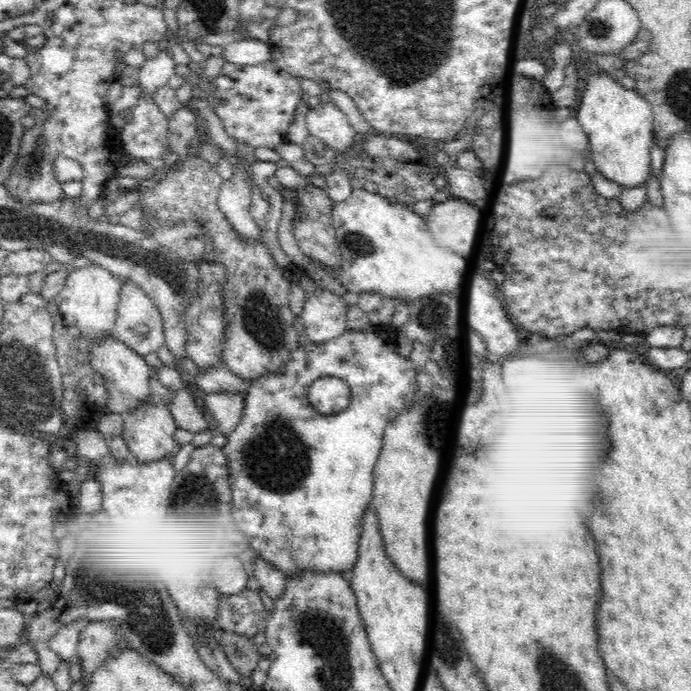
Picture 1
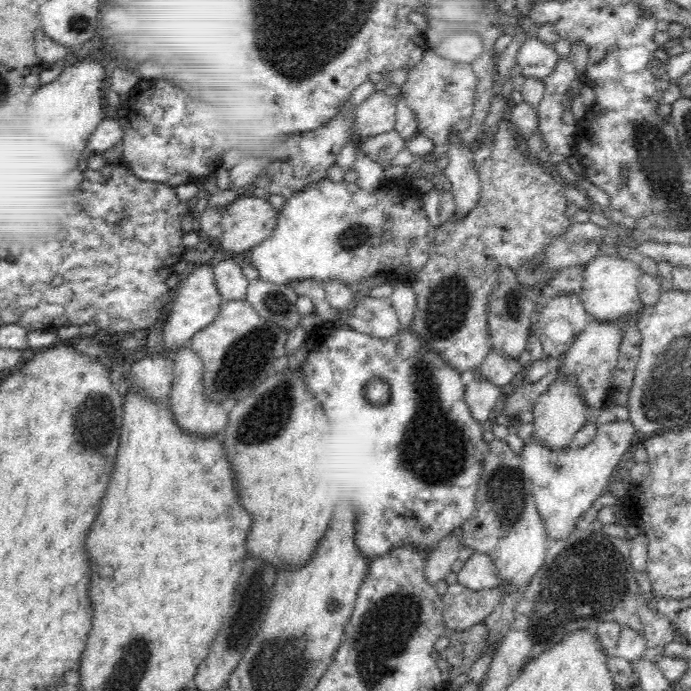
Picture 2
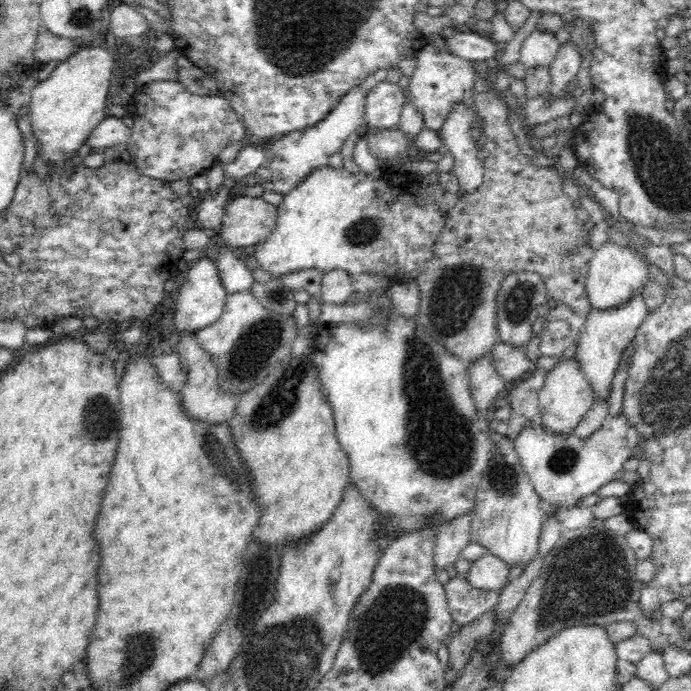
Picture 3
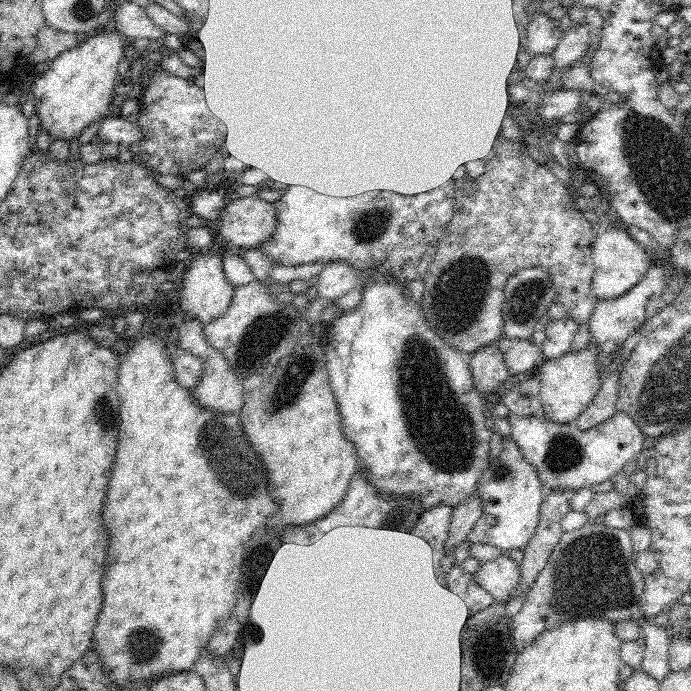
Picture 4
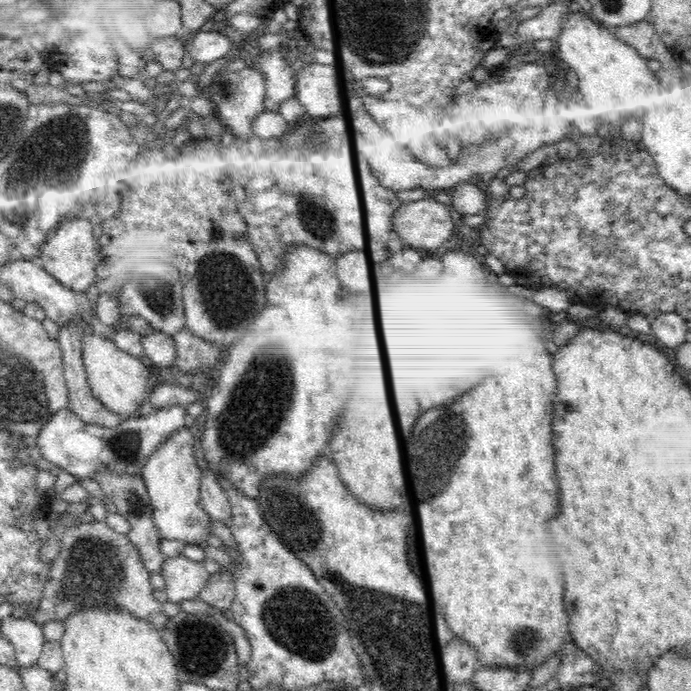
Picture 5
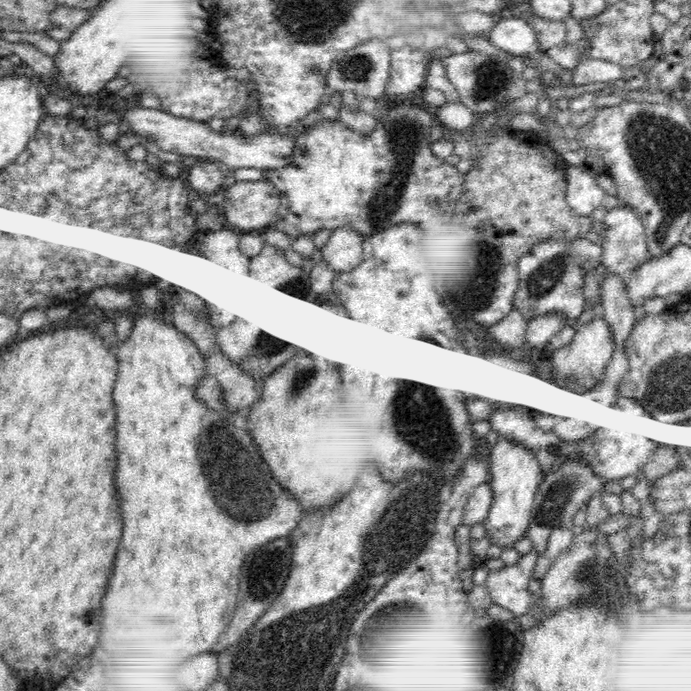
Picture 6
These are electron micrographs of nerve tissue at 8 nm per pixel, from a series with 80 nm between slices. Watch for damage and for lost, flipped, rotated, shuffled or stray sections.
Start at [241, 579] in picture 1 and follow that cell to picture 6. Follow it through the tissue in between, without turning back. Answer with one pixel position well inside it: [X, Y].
[508, 587]

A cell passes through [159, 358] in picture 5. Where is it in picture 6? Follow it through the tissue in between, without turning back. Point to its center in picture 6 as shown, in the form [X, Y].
[540, 330]

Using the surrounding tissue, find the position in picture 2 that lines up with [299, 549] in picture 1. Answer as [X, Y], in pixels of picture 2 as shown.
[405, 547]

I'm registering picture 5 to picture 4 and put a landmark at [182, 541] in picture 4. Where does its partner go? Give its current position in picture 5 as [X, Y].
[486, 545]

